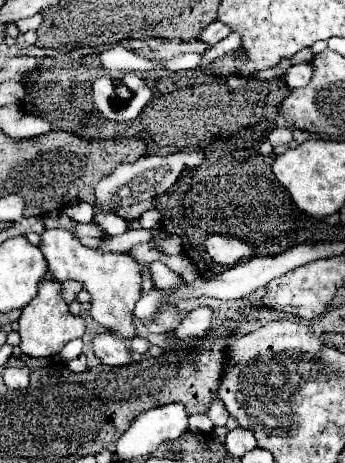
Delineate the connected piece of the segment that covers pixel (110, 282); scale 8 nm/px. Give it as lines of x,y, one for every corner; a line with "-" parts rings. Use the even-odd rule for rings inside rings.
43,230
39,248
47,258
49,272
55,276
55,280
69,278
83,284
83,290
87,290
91,296
89,312
95,322
99,322
103,328
119,336
135,337
137,330
133,322
133,308
135,308
135,302
143,296
141,292
143,266
135,258
121,252
101,252
95,248
83,246
79,238
75,238
67,230

